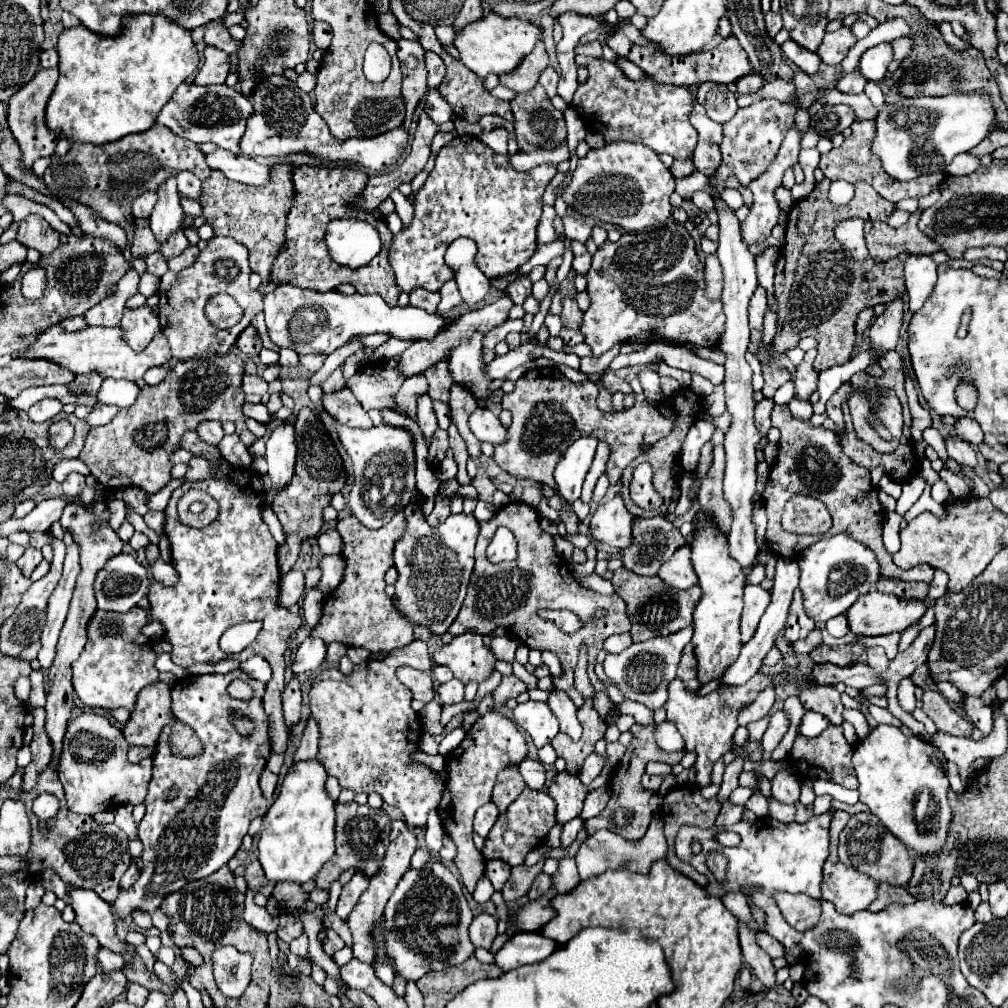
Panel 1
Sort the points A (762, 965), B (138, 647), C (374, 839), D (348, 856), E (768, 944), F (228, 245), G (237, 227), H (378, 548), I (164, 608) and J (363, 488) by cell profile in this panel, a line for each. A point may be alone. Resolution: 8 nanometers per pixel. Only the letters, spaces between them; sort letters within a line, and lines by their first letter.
A
B
C D
E
F
G
H
I
J

